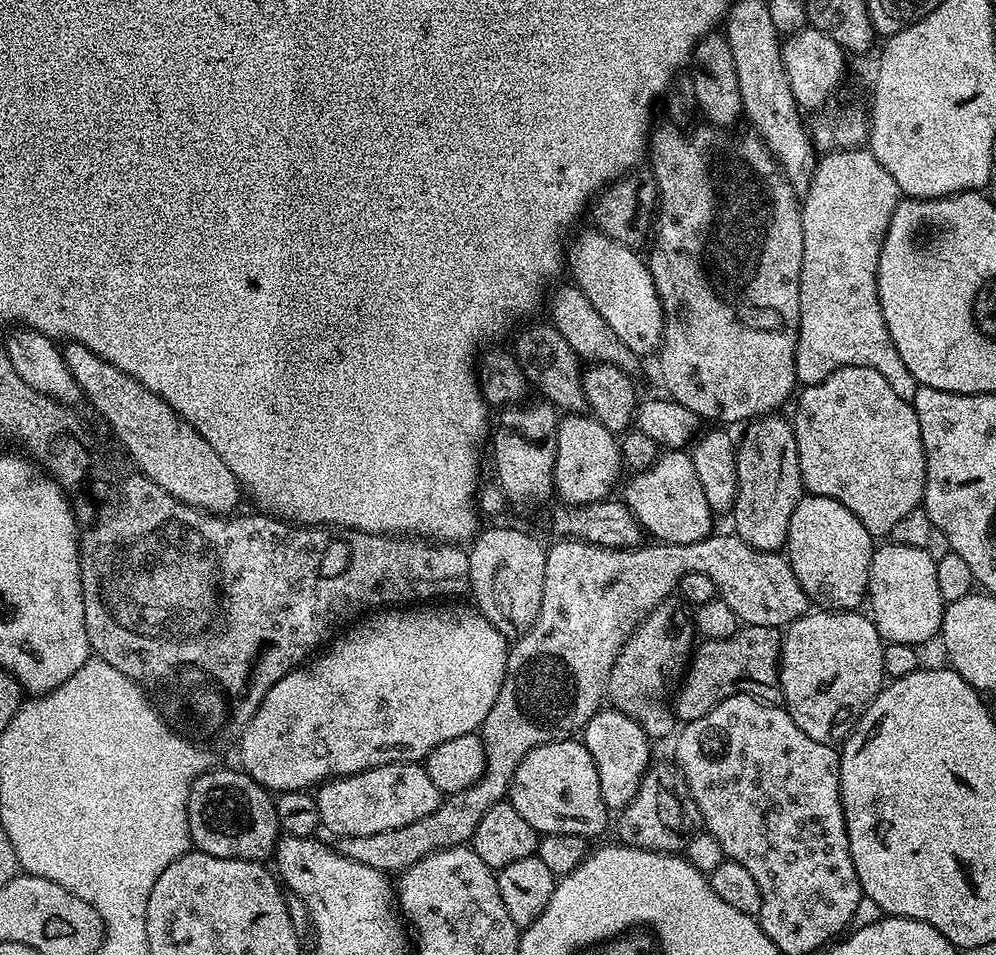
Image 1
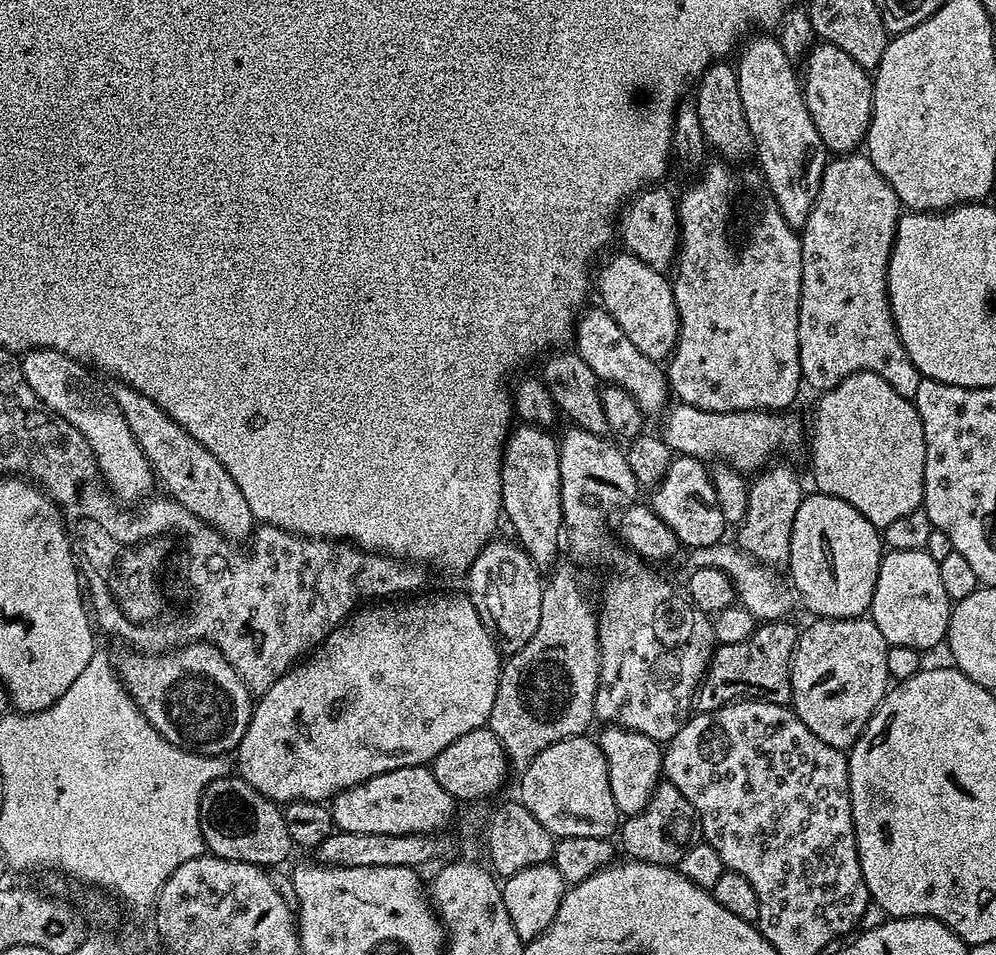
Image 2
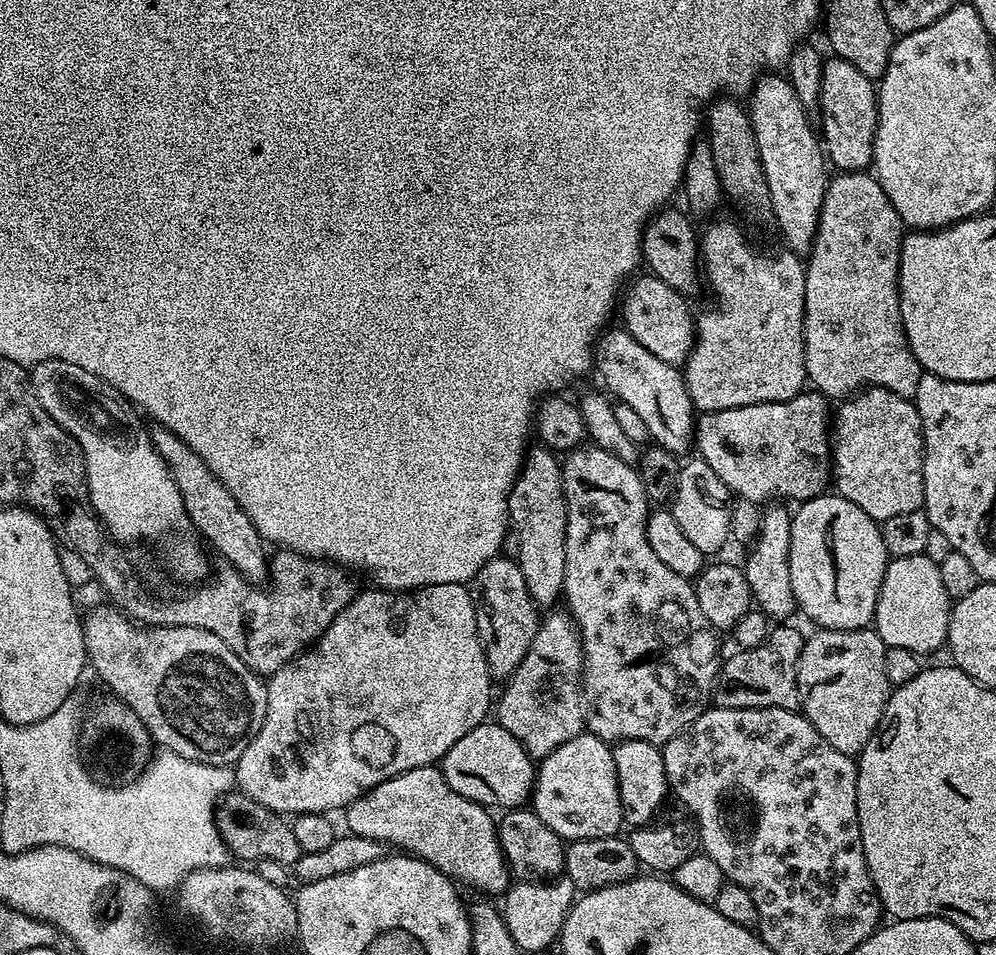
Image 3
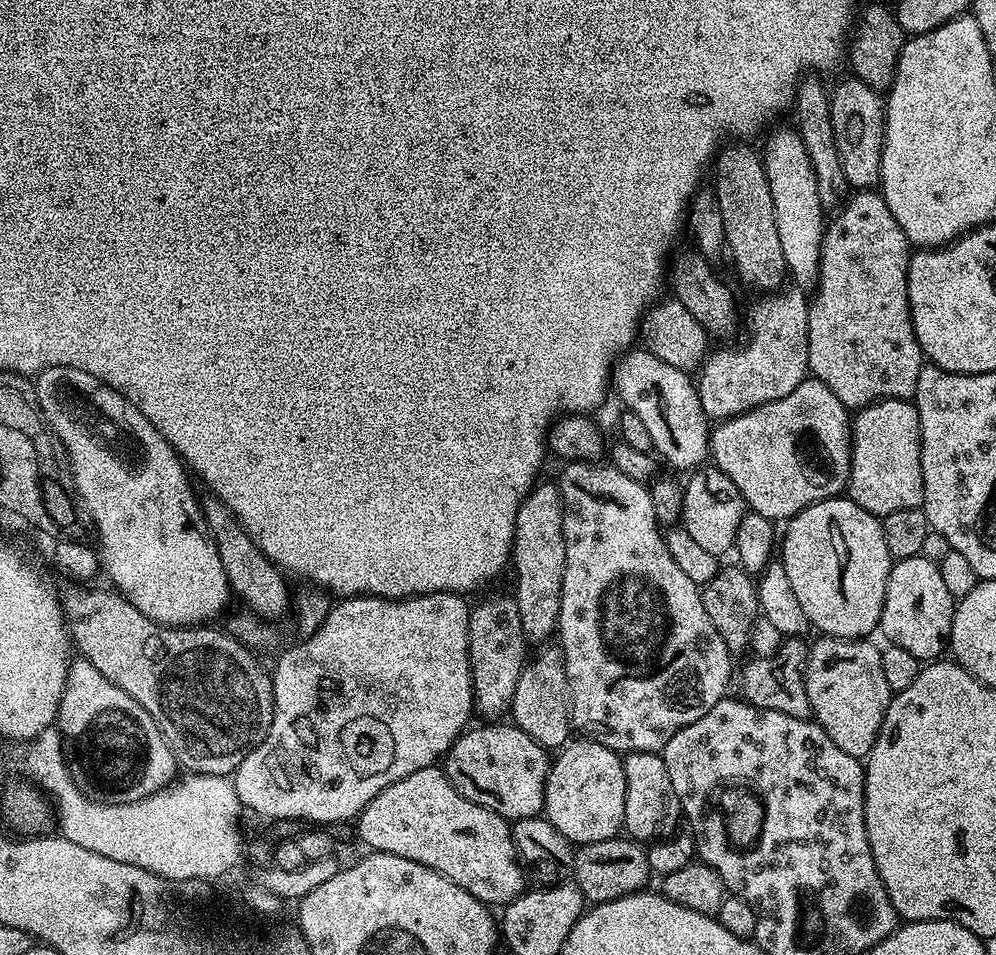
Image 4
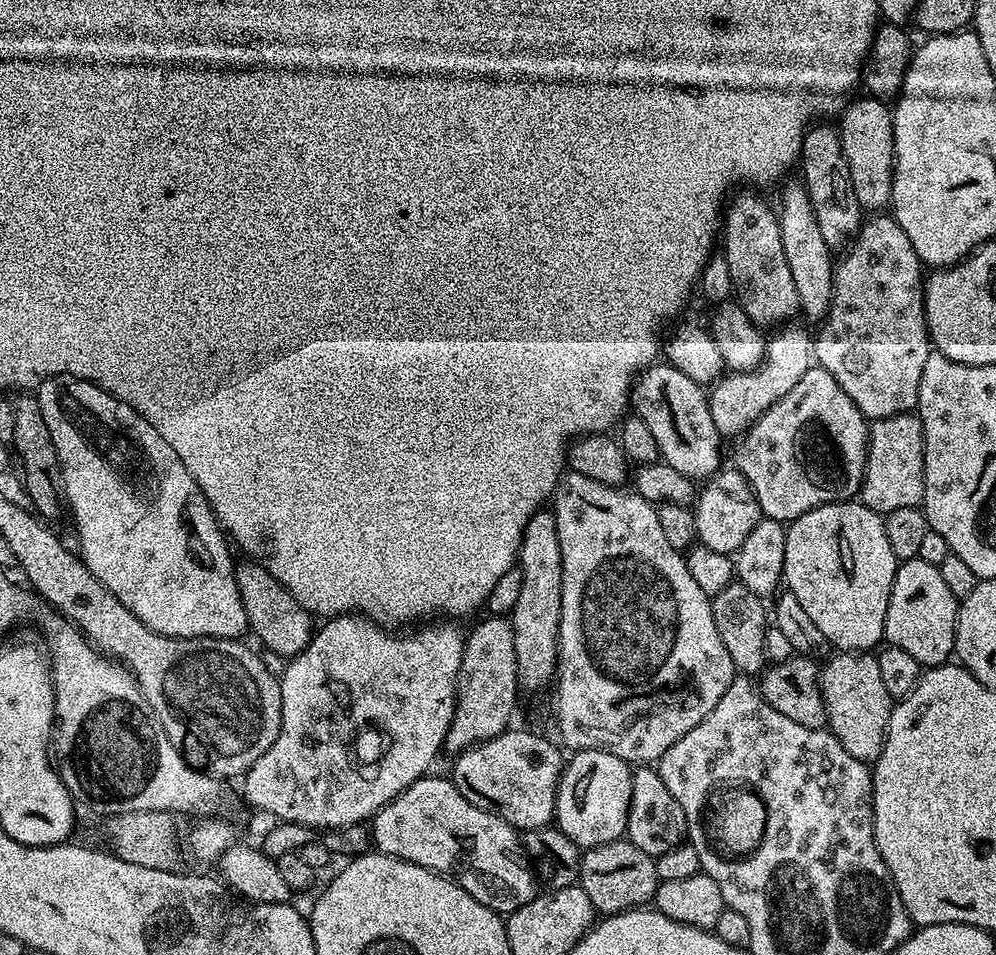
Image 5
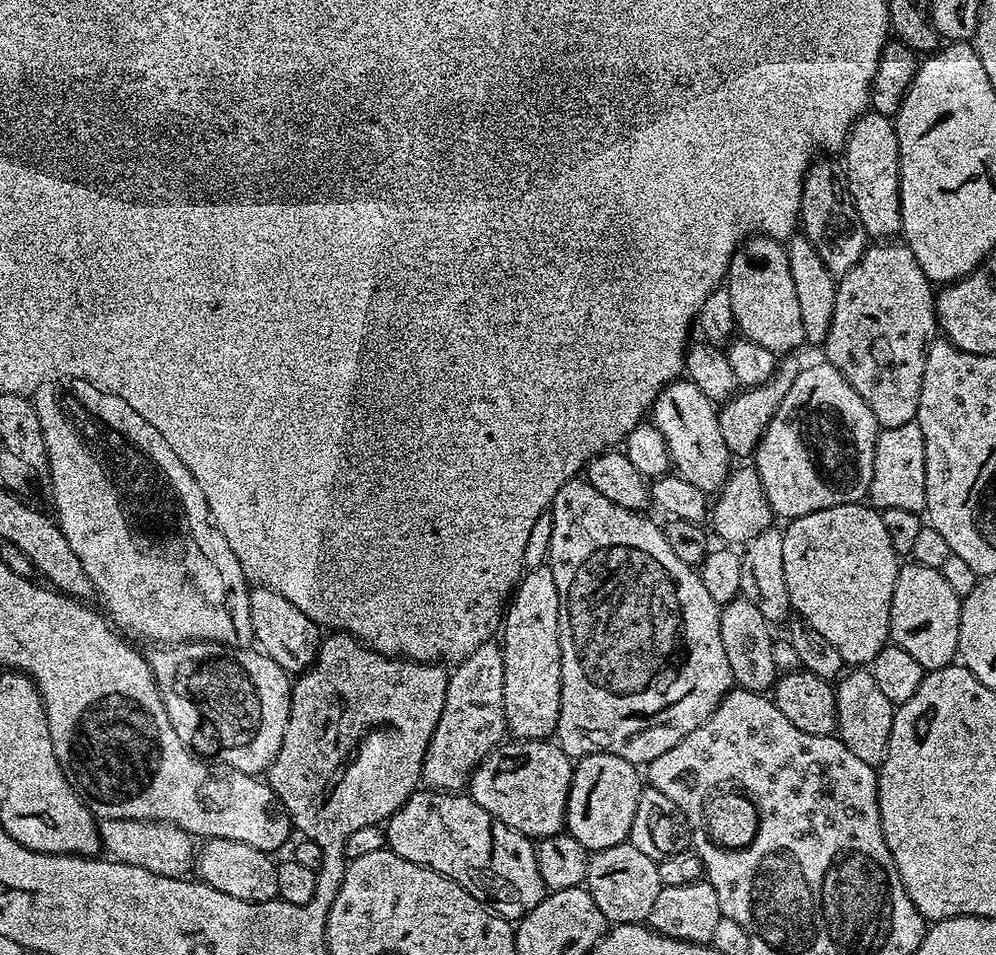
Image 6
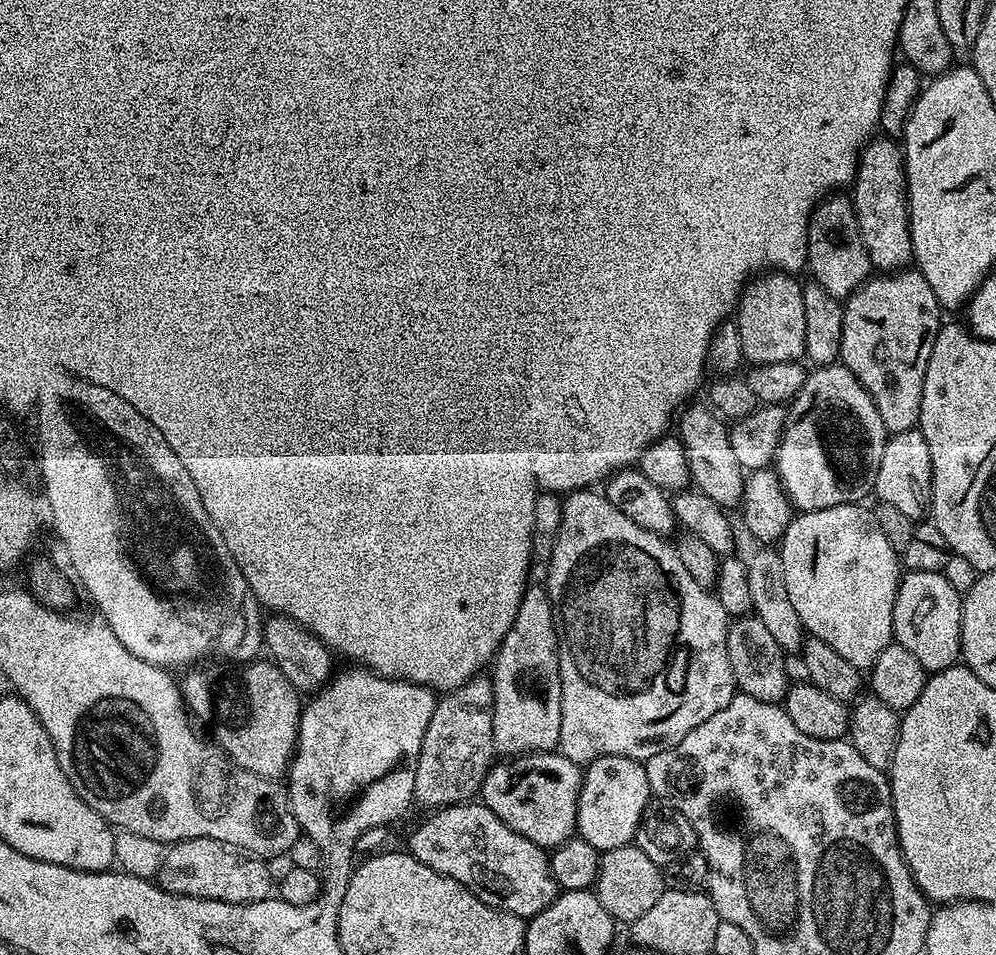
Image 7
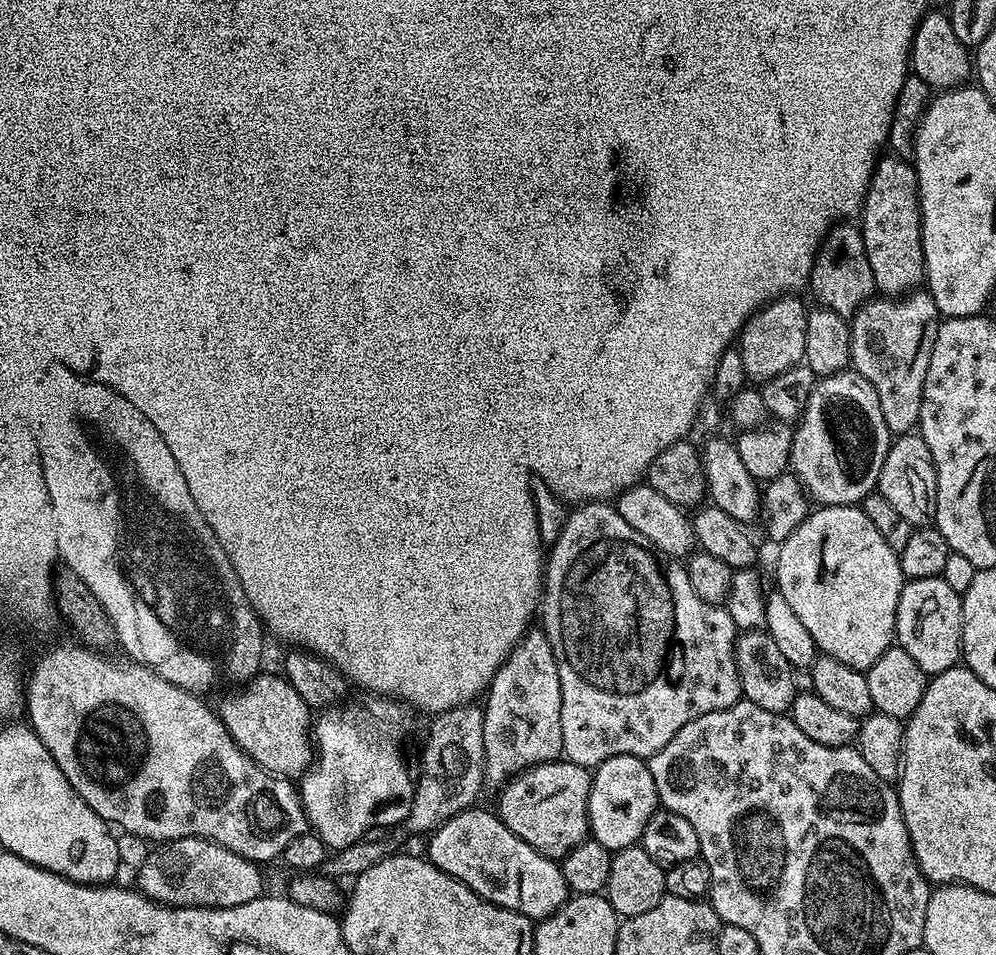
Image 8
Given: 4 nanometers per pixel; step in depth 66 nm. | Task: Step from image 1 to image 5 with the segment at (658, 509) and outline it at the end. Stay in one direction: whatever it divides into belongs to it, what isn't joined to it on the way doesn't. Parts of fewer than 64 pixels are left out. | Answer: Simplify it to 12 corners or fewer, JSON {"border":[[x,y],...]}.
{"border":[[735,466],[695,497],[695,539],[736,554],[762,518]]}

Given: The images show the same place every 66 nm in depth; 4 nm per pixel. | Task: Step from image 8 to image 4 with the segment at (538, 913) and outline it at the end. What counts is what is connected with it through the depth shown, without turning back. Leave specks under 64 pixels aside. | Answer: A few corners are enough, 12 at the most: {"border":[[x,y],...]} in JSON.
{"border":[[443,767],[386,786],[365,849],[434,868],[486,905],[526,890],[509,821]]}

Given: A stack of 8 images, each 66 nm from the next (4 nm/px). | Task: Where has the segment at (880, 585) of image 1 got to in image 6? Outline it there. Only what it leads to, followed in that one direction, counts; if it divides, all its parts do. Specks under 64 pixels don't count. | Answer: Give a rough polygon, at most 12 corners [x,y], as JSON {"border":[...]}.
{"border":[[940,569],[894,582],[891,643],[928,672],[957,659],[961,597]]}

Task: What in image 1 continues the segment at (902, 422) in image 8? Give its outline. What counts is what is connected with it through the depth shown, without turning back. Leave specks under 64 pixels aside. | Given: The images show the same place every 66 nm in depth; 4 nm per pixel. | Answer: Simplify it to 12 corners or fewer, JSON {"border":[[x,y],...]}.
{"border":[[828,150],[803,193],[796,378],[878,370],[911,402],[876,267],[898,182]]}

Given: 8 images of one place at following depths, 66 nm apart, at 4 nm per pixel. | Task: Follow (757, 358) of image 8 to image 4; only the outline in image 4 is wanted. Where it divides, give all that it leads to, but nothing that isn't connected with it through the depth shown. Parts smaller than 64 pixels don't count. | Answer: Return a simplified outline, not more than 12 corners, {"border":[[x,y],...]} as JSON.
{"border":[[742,142],[715,157],[729,257],[757,292],[787,277],[763,161]]}

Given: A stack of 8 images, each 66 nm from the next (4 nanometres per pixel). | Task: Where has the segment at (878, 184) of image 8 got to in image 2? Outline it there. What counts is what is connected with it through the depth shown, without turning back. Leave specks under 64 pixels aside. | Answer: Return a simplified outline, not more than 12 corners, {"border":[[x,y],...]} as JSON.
{"border":[[813,43],[804,101],[832,154],[852,154],[872,121],[869,69]]}

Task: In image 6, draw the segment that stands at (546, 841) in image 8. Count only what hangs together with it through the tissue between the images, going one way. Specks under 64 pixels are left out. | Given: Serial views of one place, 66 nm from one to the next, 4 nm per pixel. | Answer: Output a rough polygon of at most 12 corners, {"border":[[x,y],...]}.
{"border":[[512,738],[466,792],[529,838],[566,828],[573,767],[551,739]]}

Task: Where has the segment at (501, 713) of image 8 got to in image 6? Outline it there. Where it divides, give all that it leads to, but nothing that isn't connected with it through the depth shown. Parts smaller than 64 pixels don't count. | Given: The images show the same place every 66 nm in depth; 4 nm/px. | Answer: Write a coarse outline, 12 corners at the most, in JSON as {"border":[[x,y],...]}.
{"border":[[529,567],[502,621],[507,731],[547,740],[560,713],[551,568]]}

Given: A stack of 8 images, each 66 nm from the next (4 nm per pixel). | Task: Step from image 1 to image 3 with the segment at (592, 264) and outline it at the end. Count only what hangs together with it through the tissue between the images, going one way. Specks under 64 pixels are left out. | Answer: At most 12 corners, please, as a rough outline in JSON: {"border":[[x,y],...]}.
{"border":[[637,275],[618,308],[654,358],[683,365],[694,312],[657,276]]}

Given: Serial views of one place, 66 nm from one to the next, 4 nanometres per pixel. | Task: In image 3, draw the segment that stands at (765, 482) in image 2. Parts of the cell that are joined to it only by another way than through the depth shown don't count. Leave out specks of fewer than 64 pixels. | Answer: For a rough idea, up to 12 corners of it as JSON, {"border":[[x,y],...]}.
{"border":[[763,509],[742,564],[755,607],[772,622],[798,612],[790,586],[793,513]]}

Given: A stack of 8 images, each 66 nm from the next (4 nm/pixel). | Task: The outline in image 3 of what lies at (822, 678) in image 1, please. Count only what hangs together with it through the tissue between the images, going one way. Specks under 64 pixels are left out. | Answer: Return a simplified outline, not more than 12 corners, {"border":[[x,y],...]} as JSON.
{"border":[[875,627],[813,631],[799,711],[842,754],[876,733],[890,685]]}

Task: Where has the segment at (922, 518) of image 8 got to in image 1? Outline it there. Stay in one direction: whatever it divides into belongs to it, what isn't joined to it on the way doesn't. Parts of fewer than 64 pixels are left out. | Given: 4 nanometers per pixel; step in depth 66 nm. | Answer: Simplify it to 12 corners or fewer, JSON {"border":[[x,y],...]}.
{"border":[[866,366],[801,387],[805,493],[873,538],[924,499],[918,414]]}

